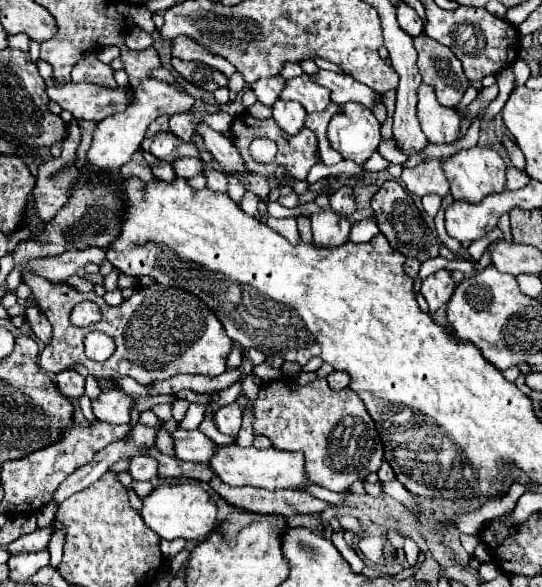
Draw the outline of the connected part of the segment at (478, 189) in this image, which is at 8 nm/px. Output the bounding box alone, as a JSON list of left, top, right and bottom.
[444,147,506,203]

